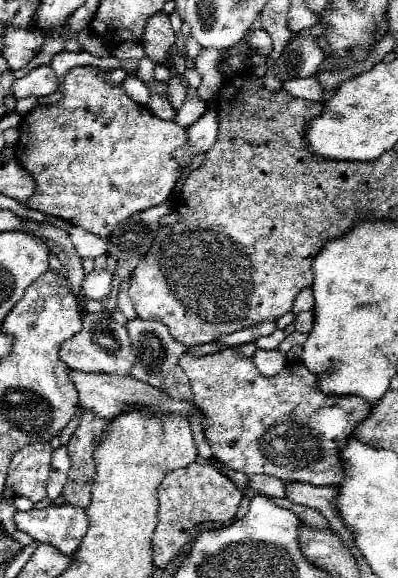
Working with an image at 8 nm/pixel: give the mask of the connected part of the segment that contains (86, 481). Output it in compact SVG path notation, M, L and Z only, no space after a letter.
M83 411L81 423L75 429L71 441L67 443L71 469L67 475L67 483L63 487L61 497L67 505L87 507L91 499L91 481L95 477L93 449L101 441L101 433L109 421L93 415L91 411Z

